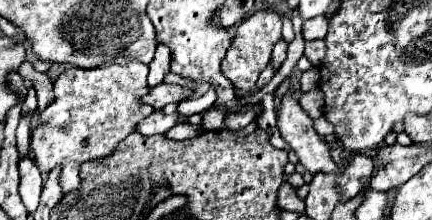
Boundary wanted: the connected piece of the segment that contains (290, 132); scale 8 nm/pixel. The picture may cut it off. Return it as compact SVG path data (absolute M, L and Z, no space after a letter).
M287 91L281 97L281 105L277 109L277 129L281 131L281 137L293 145L301 165L311 175L343 171L343 167L335 167L329 145L319 139L317 131L313 129L313 119L301 109L293 91Z

